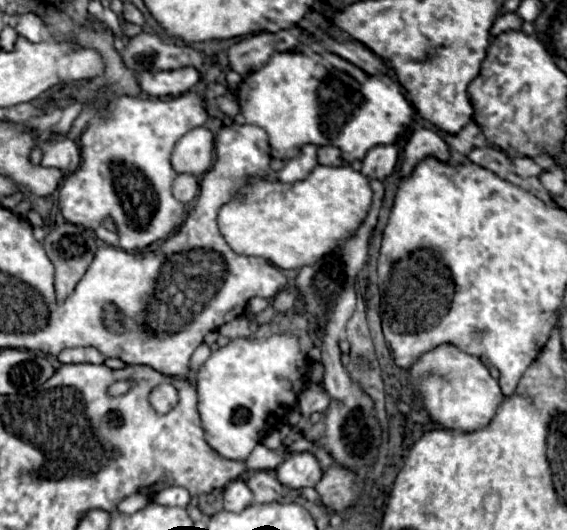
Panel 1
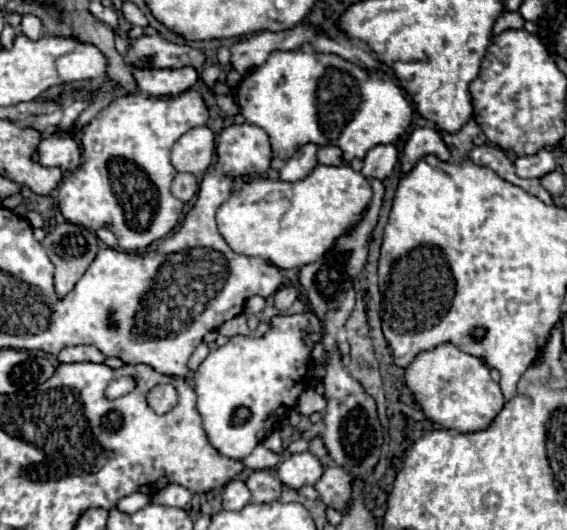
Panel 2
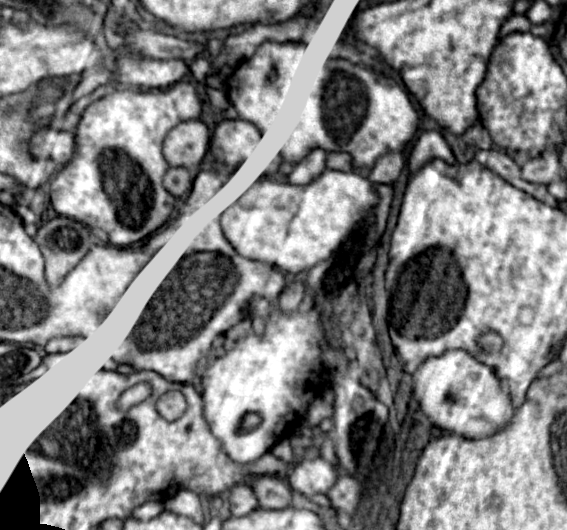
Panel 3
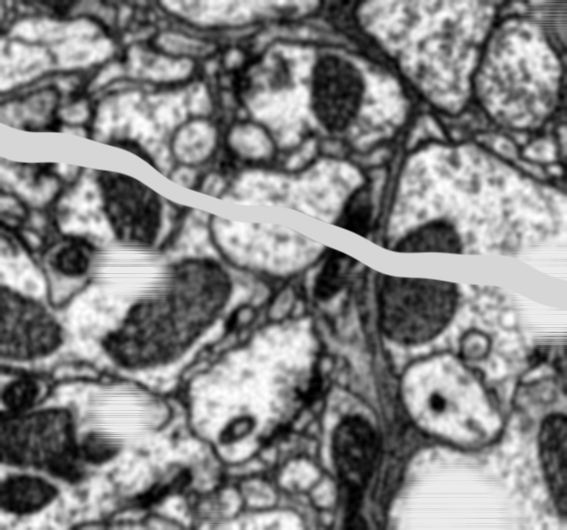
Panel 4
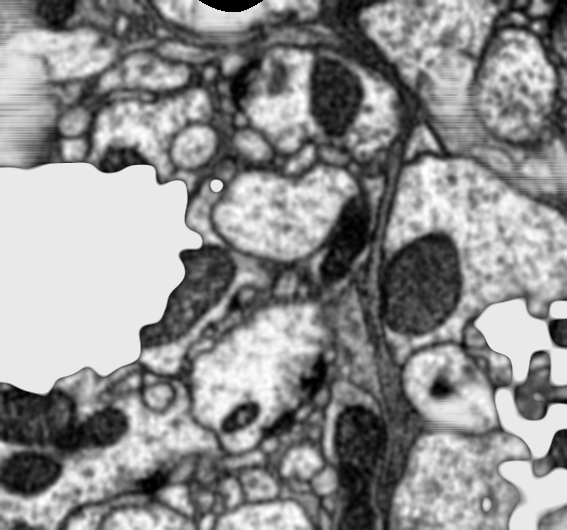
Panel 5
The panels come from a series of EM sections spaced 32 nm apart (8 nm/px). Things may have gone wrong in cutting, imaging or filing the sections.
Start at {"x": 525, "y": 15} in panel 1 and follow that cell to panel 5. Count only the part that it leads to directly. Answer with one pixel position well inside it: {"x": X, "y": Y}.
{"x": 540, "y": 7}

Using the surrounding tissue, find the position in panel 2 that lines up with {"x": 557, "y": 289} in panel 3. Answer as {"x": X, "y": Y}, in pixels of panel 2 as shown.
{"x": 545, "y": 280}

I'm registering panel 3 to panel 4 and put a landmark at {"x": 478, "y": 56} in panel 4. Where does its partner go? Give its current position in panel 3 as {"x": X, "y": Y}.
{"x": 481, "y": 70}

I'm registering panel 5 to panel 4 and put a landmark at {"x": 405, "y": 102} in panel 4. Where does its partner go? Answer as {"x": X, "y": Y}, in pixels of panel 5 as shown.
{"x": 403, "y": 111}

